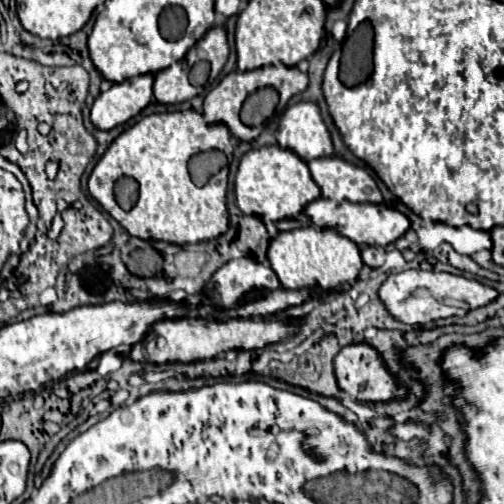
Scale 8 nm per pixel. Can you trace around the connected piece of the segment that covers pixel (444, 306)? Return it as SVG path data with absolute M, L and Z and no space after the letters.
M403 270L389 274L389 278L379 288L379 298L387 312L405 324L427 324L439 318L449 316L465 316L469 310L481 308L497 298L497 290L485 286L477 280L469 280L465 276L455 276L447 272L431 272L431 270Z

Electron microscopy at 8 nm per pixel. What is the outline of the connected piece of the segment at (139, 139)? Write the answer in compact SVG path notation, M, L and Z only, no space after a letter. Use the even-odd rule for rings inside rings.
M183 110L183 112L163 112L163 114L151 114L141 118L135 126L125 130L121 136L113 140L113 144L107 148L103 158L95 164L91 176L89 176L89 192L91 196L131 234L141 240L163 240L171 244L195 244L205 242L221 236L229 224L229 214L225 206L225 192L227 192L229 170L223 168L215 176L209 178L205 186L195 186L187 172L187 162L193 154L199 154L203 150L219 150L225 156L232 159L234 146L239 141L235 140L229 130L223 124L207 124L205 118L195 110ZM121 176L131 176L139 184L139 198L131 210L123 210L115 202L115 182Z

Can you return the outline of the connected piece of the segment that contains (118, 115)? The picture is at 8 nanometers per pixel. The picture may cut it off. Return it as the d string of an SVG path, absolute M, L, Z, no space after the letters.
M145 74L145 76L135 76L131 80L125 80L121 84L113 84L107 92L101 92L97 96L97 100L91 106L91 122L95 128L99 130L111 130L131 118L135 118L153 98L153 76Z

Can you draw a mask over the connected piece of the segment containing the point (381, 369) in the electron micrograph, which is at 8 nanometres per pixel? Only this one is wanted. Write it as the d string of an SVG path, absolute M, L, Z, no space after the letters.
M353 342L341 348L341 352L335 356L333 368L335 368L335 378L337 378L339 388L359 402L375 404L375 402L405 400L409 394L409 388L399 384L399 380L387 370L383 356L367 342Z

